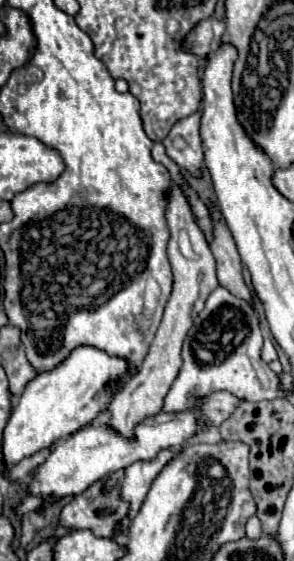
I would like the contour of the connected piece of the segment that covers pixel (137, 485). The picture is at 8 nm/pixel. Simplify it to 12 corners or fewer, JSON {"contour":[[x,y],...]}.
{"contour":[[160,450],[154,460],[126,468],[120,496],[128,514],[112,540],[124,534],[138,514],[150,484],[178,450]]}

